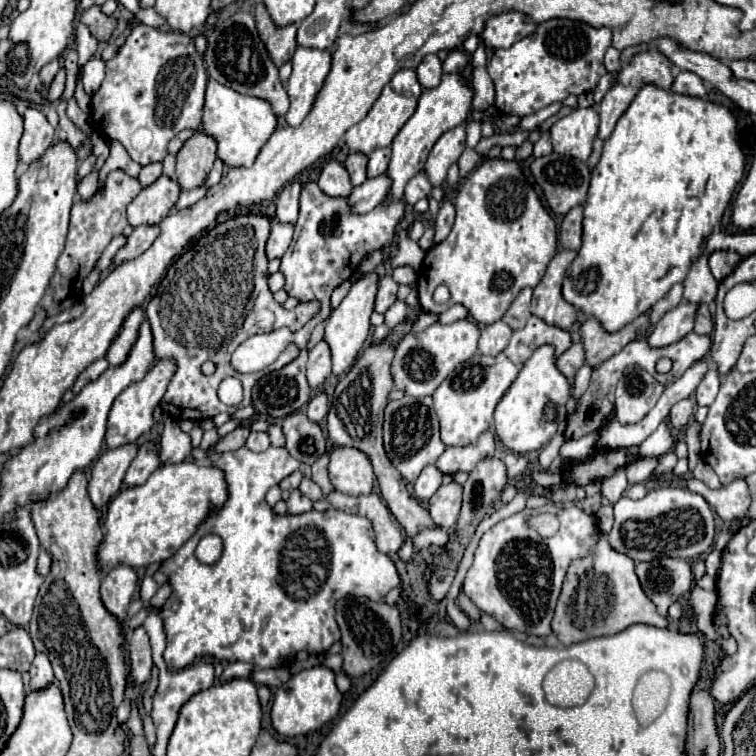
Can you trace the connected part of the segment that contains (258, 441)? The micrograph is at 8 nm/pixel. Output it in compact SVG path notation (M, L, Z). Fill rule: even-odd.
M250 432L246 440L246 448L252 452L264 452L270 446L270 438L266 432Z

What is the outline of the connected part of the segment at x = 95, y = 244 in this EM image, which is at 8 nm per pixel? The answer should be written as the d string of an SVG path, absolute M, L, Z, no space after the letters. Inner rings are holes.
M114 170L108 174L104 186L100 190L96 190L90 200L76 200L74 202L72 212L70 212L70 228L68 228L68 236L66 236L66 248L56 262L56 272L50 280L50 290L46 292L46 298L50 298L52 304L48 304L46 298L40 304L48 316L56 316L58 312L74 306L74 302L82 298L84 278L96 266L100 254L110 244L110 240L114 236L122 234L124 226L128 224L126 222L126 206L140 190L142 190L142 186L140 186L138 178L132 178L132 176L124 174L122 170Z

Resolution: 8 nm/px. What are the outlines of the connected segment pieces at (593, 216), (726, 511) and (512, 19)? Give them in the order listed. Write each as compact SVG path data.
M656 84L642 86L642 90L636 94L636 98L628 106L628 110L620 116L612 136L604 144L604 152L602 152L600 162L592 170L592 180L590 180L588 198L586 198L586 206L584 206L582 246L578 250L578 256L574 258L574 262L570 264L570 268L568 268L566 276L564 276L564 292L562 292L564 298L572 306L580 308L584 314L598 318L608 332L616 332L622 326L626 326L628 322L632 322L634 318L638 318L640 314L648 312L672 286L670 282L658 282L658 280L664 278L664 276L684 276L686 278L686 274L690 270L690 264L696 262L702 256L706 236L710 236L715 227L720 224L722 214L724 214L726 206L730 204L730 198L732 198L736 186L741 183L743 177L744 154L742 154L742 150L740 150L738 142L736 142L736 118L726 106L710 102L710 108L708 108L708 102L702 100L702 98L690 98L690 96L684 96L684 94L674 94L672 90L662 90Z
M684 476L684 478L676 478L676 482L696 494L702 494L706 498L706 502L710 506L714 506L716 514L724 520L736 520L736 518L744 518L748 506L750 506L750 492L748 492L748 484L738 478L734 482L730 482L728 486L722 486L720 490L710 490L704 482L692 478L692 476Z
M504 12L490 18L480 34L486 48L510 48L516 40L532 34L536 24L526 24L520 12Z

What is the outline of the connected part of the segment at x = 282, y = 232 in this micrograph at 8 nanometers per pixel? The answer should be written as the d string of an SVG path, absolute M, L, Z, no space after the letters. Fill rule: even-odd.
M276 218L272 220L272 232L266 244L266 254L270 260L282 258L282 254L288 250L292 242L292 232L294 232L294 224L282 224Z

